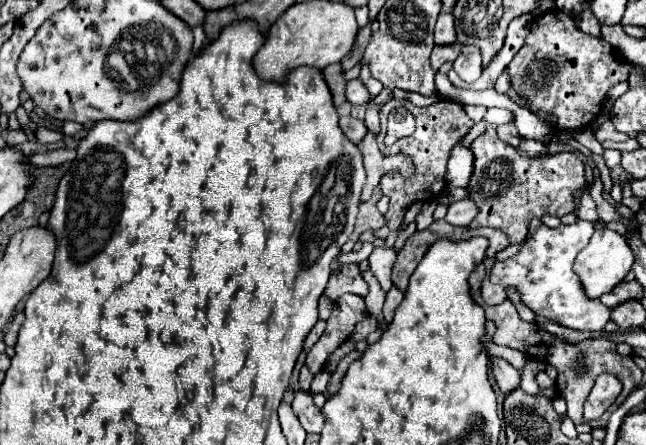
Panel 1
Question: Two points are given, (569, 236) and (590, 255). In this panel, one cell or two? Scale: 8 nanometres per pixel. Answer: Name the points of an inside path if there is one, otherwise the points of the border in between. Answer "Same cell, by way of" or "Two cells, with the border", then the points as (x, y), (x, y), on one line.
Two cells, with the border (596, 230), (593, 236), (591, 236), (589, 244), (577, 254), (573, 264), (575, 274), (579, 277), (583, 290), (587, 295)

